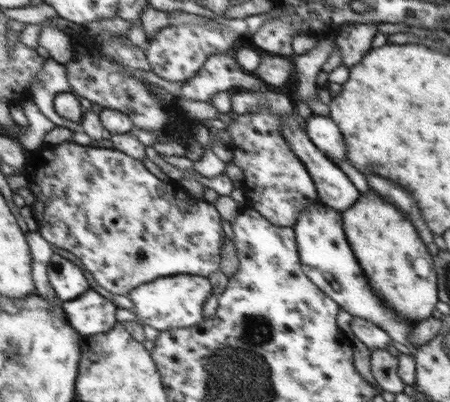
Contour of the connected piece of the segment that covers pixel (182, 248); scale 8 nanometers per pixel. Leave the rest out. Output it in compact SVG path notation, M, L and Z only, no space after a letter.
M62 142L56 145L45 145L42 148L31 153L25 162L23 174L30 183L30 191L34 194L35 200L31 207L31 212L35 217L39 226L38 233L49 241L52 245L70 251L72 255L76 255L82 262L82 267L86 271L92 273L98 285L110 291L112 294L125 295L129 297L129 293L142 284L153 282L154 279L168 277L178 274L200 275L207 278L210 273L221 269L221 247L226 239L224 230L222 230L222 217L214 205L207 201L199 201L192 198L185 189L176 181L163 182L154 176L142 163L141 160L134 159L117 151L116 149L96 149L96 146L76 145L76 142Z

